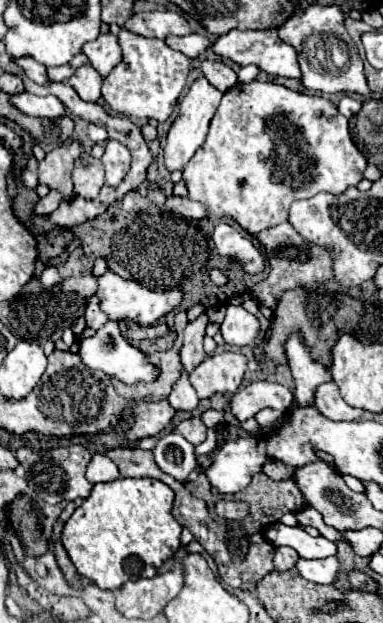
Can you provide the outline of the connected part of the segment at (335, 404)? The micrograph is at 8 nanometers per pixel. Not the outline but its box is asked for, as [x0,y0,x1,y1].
[314,381,362,421]

